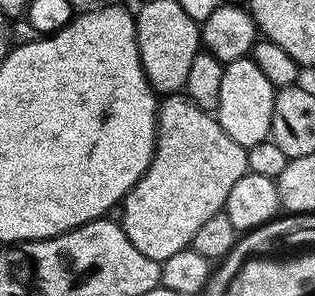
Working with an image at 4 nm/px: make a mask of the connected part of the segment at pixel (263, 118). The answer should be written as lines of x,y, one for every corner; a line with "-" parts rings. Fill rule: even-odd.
251,58
235,60
224,65
222,90
218,93
218,106
214,113
216,121
238,142
238,146
249,149
258,146
258,142
269,139
272,134
274,118
274,98
276,88
270,78
263,74

